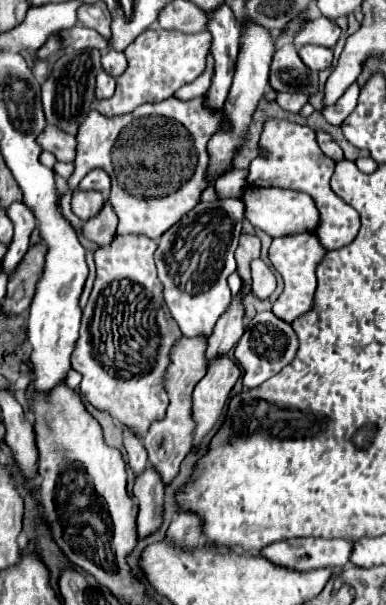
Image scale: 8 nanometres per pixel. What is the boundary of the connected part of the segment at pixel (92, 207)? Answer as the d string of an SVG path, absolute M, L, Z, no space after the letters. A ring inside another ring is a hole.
M93 190L73 192L71 208L73 208L73 214L79 216L81 220L89 220L91 216L97 216L97 212L103 208L103 204L105 204L105 198L101 196L101 192L93 192Z

